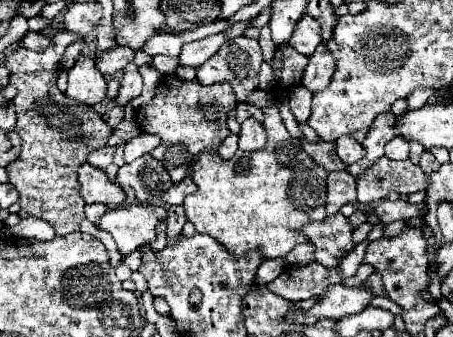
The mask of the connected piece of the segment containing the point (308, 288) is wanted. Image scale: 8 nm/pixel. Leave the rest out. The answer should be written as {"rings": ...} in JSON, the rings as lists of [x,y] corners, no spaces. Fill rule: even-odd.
{"rings":[[[318,262],[296,268],[290,266],[276,280],[268,284],[268,290],[292,302],[306,300],[312,296],[322,296],[328,290],[328,286],[338,284],[346,278],[342,266],[344,262],[338,268],[326,268]]]}

